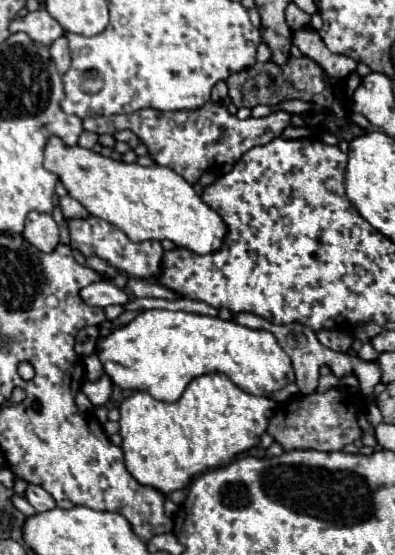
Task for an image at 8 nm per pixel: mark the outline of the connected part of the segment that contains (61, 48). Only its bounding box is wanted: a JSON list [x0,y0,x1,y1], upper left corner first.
[49,36,71,76]

